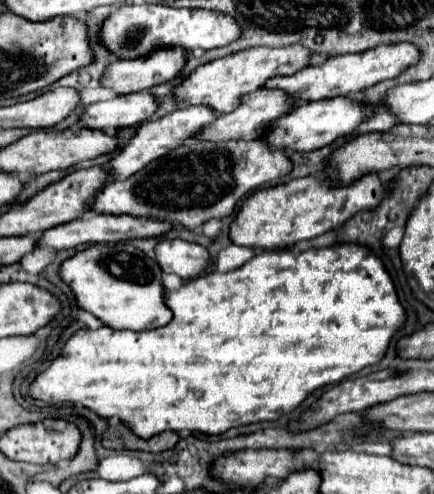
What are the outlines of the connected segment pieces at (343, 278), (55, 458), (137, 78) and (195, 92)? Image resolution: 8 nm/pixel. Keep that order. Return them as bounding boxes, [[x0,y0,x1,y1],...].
[[31,243,407,439],[1,419,81,465],[101,47,187,95],[177,43,313,113]]

